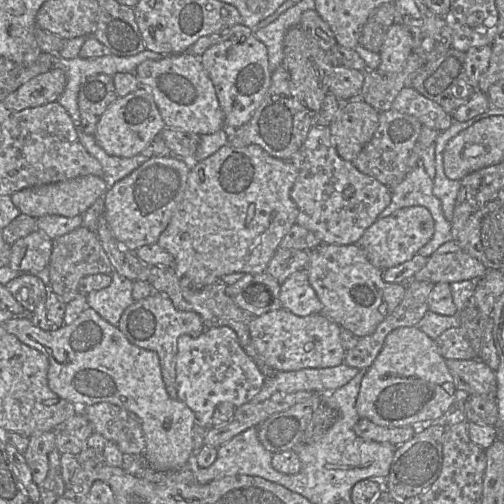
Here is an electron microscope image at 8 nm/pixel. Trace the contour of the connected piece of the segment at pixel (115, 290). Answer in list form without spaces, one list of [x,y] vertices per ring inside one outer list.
[[[114,272],[111,284],[87,295],[88,306],[104,320],[118,326],[124,311],[135,301],[132,296],[133,281]]]

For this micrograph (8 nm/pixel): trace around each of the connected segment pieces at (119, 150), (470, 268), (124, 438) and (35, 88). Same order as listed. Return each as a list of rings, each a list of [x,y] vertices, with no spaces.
[[[140,85],[124,97],[118,97],[101,115],[94,138],[109,155],[130,158],[140,154],[148,143],[160,135],[166,124],[148,88]]]
[[[453,240],[441,245],[413,279],[432,284],[477,281],[488,269],[476,258],[464,252]]]
[[[100,402],[80,407],[82,413],[92,423],[94,432],[101,434],[106,440],[113,441],[123,454],[140,455],[146,447],[142,424],[137,415],[109,402]]]
[[[53,67],[21,85],[2,102],[6,108],[12,111],[45,105],[57,101],[66,84],[65,72],[58,67]]]

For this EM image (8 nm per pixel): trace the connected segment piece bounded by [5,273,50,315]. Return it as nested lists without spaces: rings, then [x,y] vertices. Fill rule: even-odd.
[[[21,273],[5,285],[13,297],[26,309],[30,315],[42,300],[46,300],[49,287],[37,276]]]

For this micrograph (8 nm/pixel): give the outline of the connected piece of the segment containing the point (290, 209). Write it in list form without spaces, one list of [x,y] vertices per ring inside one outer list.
[[[226,144],[209,157],[193,163],[182,198],[157,241],[173,256],[173,269],[181,285],[199,291],[224,275],[265,271],[283,237],[296,223],[299,210],[290,192],[297,176],[293,162],[275,158],[256,144],[244,147]]]

